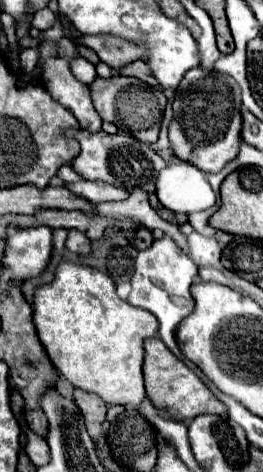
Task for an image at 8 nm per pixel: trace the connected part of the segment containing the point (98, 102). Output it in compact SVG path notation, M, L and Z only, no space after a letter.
M115 74L107 80L95 78L89 84L91 90L91 100L93 100L93 108L97 108L97 114L103 120L115 122L119 130L125 130L127 134L131 134L133 138L153 144L159 138L159 126L161 126L161 118L163 118L163 110L165 110L165 94L161 90L149 88L149 84L131 78L131 76L121 76Z

